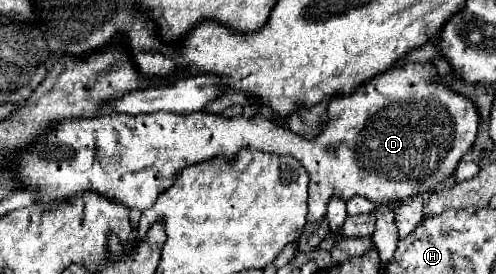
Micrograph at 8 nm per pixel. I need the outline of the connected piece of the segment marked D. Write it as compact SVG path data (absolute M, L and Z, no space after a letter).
M410 63L410 65L402 65L402 67L392 67L384 73L378 73L376 77L372 77L370 81L358 85L350 95L334 95L328 103L328 109L326 109L326 123L322 125L320 133L314 137L314 139L306 139L294 131L290 131L288 127L284 127L282 123L276 123L272 119L266 119L266 117L260 117L260 113L252 115L252 117L242 117L242 115L236 115L236 117L222 117L222 115L214 115L214 113L208 113L208 111L198 111L198 113L190 113L190 115L172 115L172 113L150 113L150 115L124 115L124 113L102 113L98 117L92 117L92 119L66 119L62 123L58 123L54 127L52 133L48 133L46 137L42 137L40 141L36 141L32 147L28 147L20 159L18 159L18 175L22 177L22 181L26 181L24 185L32 191L38 191L38 201L42 201L44 205L50 205L54 201L66 201L70 199L72 195L76 193L82 193L82 191L98 191L98 193L108 193L108 197L124 203L128 209L138 209L138 211L144 211L144 209L150 209L154 203L156 203L156 197L168 189L168 185L172 185L172 181L176 181L176 173L180 173L180 169L188 167L188 165L196 165L200 161L212 161L216 157L226 157L226 159L234 159L238 157L238 153L242 149L262 149L264 153L278 153L278 155L290 155L294 157L296 161L302 163L302 167L308 171L310 175L310 199L308 199L308 217L306 221L308 223L314 223L314 221L320 221L324 215L326 215L326 209L328 209L328 203L332 197L340 197L342 201L348 201L352 199L354 195L362 195L366 199L370 199L372 203L376 205L392 205L396 201L404 201L408 197L414 197L414 195L422 195L426 191L434 191L438 183L442 183L444 179L448 179L450 175L454 175L456 171L456 165L460 163L460 159L468 153L468 149L472 147L474 139L476 139L476 133L478 133L478 123L480 123L480 117L478 117L478 111L474 107L472 101L468 101L466 97L450 91L448 87L444 87L436 75L436 69L430 65L430 63Z

